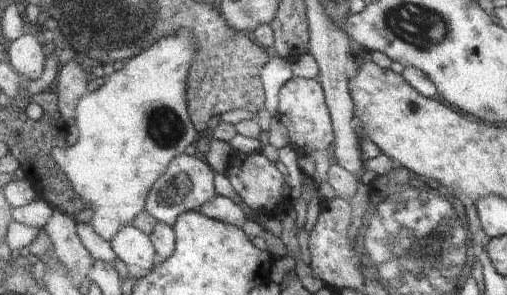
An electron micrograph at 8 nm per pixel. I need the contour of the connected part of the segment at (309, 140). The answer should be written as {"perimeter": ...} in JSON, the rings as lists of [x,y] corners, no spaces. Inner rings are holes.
{"perimeter":[[[294,76],[281,88],[281,104],[279,113],[288,119],[286,125],[293,123],[290,145],[301,154],[316,151],[333,152],[337,140],[333,115],[327,102],[327,93],[320,78],[306,79]]]}

